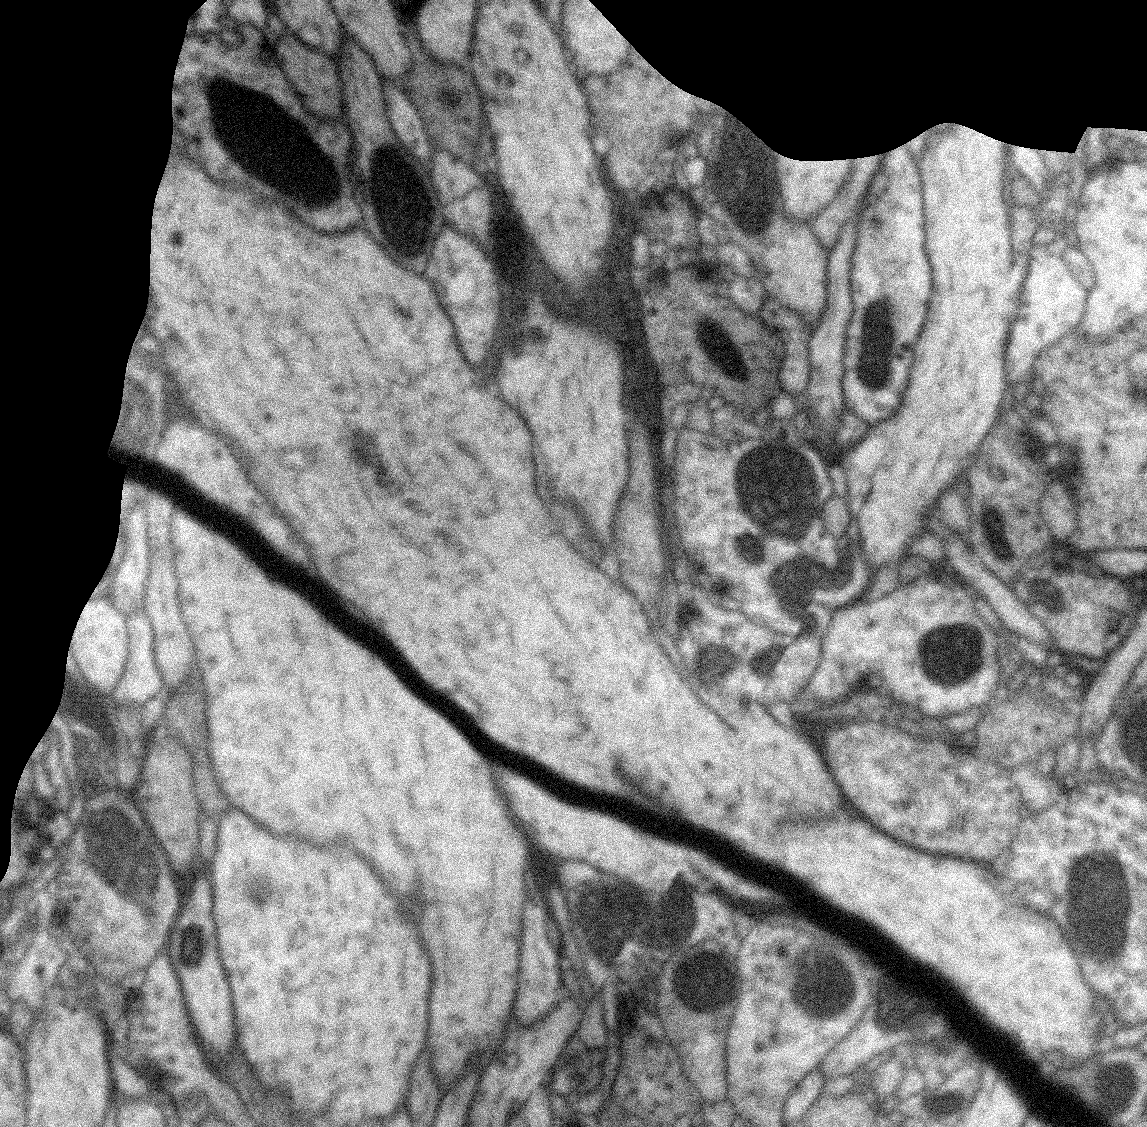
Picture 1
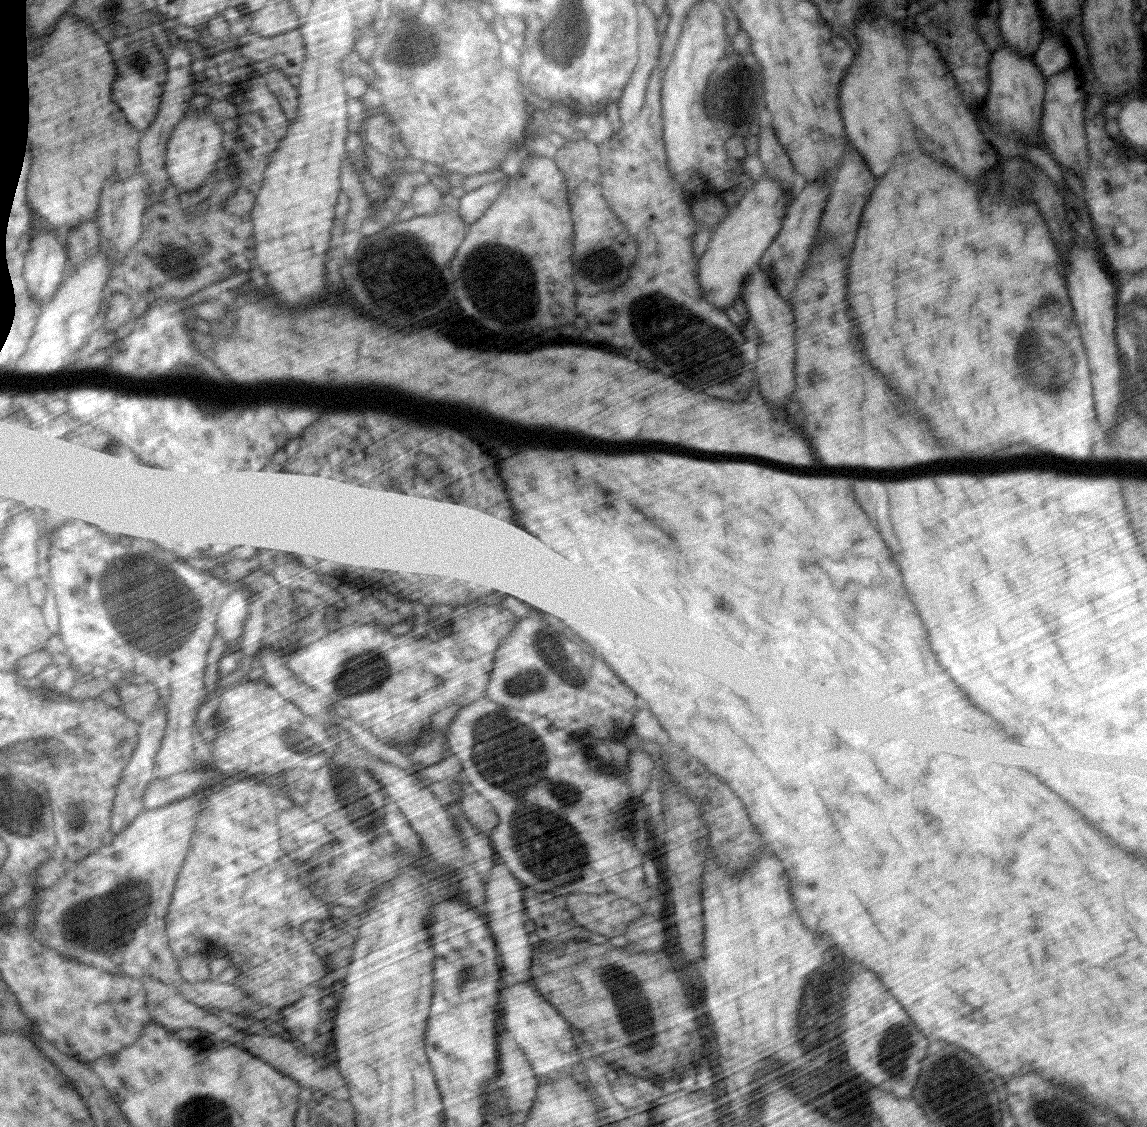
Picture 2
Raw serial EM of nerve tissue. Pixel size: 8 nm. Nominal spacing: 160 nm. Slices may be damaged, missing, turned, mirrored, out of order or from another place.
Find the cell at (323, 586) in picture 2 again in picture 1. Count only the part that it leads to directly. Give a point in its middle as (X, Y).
(1040, 792)

